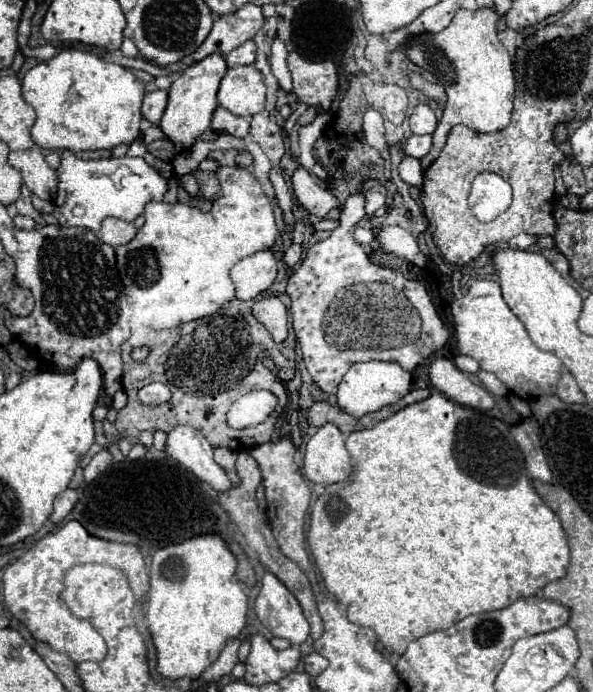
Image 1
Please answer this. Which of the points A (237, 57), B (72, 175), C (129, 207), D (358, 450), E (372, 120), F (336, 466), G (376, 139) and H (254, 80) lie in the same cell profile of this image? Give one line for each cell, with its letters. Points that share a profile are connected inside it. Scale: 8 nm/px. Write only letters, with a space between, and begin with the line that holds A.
A
B C
D
E G
F
H

